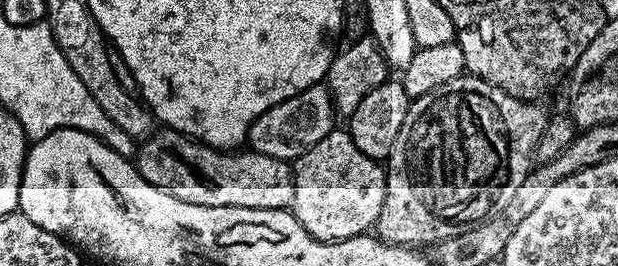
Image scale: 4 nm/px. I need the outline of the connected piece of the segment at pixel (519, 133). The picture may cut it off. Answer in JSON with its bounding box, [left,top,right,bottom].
[377,76,548,248]

